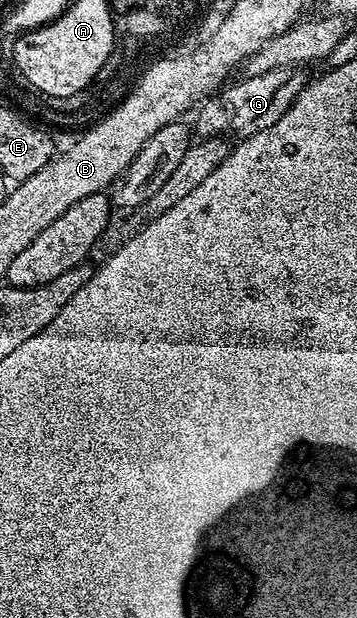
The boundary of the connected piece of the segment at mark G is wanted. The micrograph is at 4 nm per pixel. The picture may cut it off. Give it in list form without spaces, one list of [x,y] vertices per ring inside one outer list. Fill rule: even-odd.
[[[294,66],[273,68],[273,72],[261,72],[261,76],[244,77],[243,82],[224,85],[198,107],[199,119],[193,122],[194,129],[199,129],[203,136],[227,136],[230,130],[236,130],[239,136],[248,138],[265,128],[273,128],[308,84],[309,78],[302,72]]]

